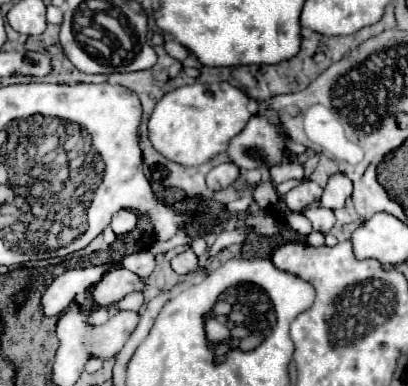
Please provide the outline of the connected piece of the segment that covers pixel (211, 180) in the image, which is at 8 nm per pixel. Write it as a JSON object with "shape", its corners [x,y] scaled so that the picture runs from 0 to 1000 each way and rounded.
{"shape":[[[542,422],[507,448],[507,484],[517,495],[542,495],[566,484],[586,464],[586,433],[571,422]]]}

